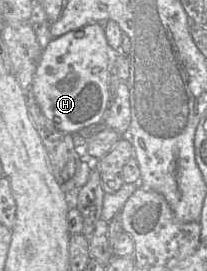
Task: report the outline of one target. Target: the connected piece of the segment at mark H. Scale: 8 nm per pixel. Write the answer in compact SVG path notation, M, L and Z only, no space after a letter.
M103 23L86 25L52 41L43 50L31 89L45 117L71 135L90 125L102 123L111 102L108 71L113 49L105 36Z

